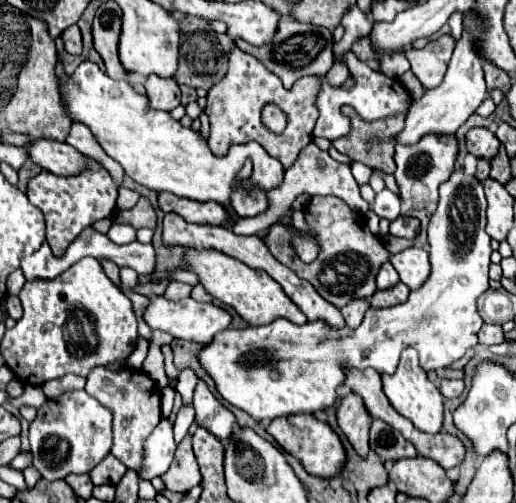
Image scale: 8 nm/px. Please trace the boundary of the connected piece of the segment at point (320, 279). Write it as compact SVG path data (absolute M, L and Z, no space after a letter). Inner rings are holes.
M334 195L326 197L312 197L312 201L306 207L306 221L318 231L318 245L320 255L314 263L304 265L288 245L280 245L280 239L288 237L290 229L288 225L272 225L268 237L264 239L270 253L286 267L290 267L300 279L314 285L314 289L334 307L342 309L352 299L368 299L376 291L376 273L384 261L388 261L386 247L370 233L366 225L366 217L362 213L354 213L344 201L340 201Z

